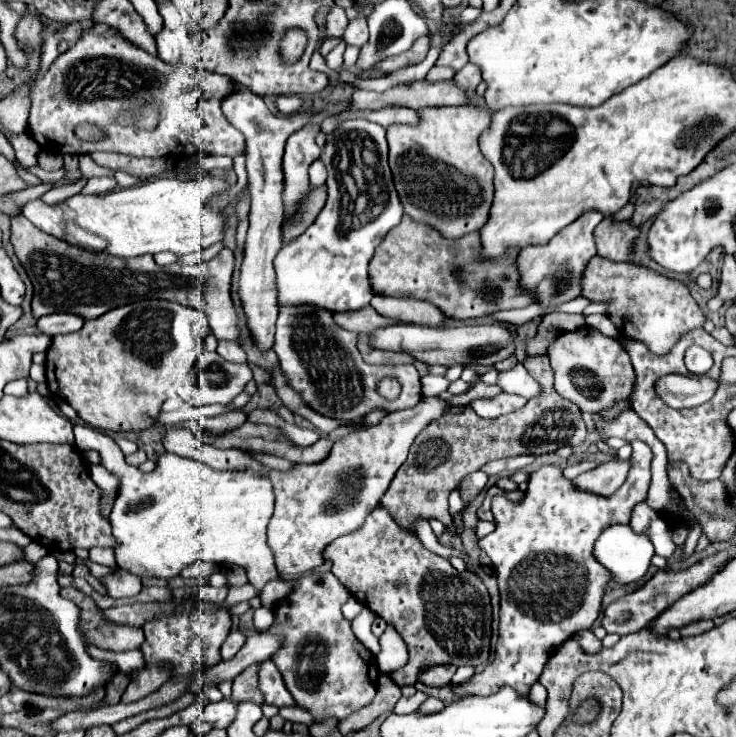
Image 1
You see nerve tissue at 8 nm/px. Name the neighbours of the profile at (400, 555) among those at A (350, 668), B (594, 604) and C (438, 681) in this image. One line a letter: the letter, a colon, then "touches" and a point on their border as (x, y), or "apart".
A: touches (341, 582)
B: touches (487, 662)
C: touches (436, 665)

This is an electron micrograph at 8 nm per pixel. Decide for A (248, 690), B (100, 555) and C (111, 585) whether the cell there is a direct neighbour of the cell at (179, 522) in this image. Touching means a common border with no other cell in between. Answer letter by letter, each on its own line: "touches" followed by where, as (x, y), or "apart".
A: apart
B: touches (115, 557)
C: touches (129, 570)

